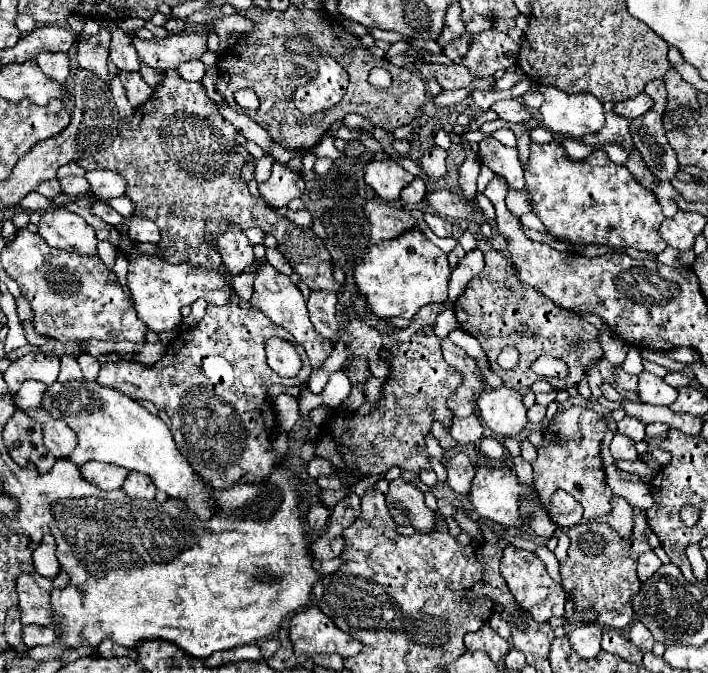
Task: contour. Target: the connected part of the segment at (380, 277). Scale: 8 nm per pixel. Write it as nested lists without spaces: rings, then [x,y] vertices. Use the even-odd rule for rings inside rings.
[[[412,229],[392,241],[380,241],[366,249],[364,257],[356,263],[354,281],[358,289],[366,293],[374,315],[412,319],[422,305],[448,299],[450,273],[452,269],[448,267],[446,253],[430,243],[418,229]]]

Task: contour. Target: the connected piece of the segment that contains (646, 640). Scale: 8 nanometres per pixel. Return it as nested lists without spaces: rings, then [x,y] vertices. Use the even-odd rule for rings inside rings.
[[[634,621],[630,625],[630,641],[634,645],[638,645],[642,651],[652,651],[652,645],[654,645],[654,637],[652,633],[648,631],[648,627],[640,621]]]

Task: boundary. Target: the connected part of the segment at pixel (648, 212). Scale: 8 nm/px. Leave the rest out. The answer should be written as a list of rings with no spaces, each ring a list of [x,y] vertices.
[[[532,143],[530,157],[524,163],[524,177],[526,177],[526,193],[532,205],[532,213],[544,223],[544,229],[554,235],[556,239],[580,243],[580,245],[612,245],[612,247],[634,247],[638,251],[662,253],[668,243],[658,233],[658,227],[664,221],[662,209],[658,199],[652,191],[638,185],[630,171],[624,165],[614,165],[608,161],[604,151],[594,151],[582,161],[572,161],[566,153],[560,151],[562,143]]]

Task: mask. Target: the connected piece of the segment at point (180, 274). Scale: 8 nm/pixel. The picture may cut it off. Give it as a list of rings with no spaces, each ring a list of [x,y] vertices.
[[[124,237],[120,251],[128,257],[128,263],[130,263],[128,287],[132,291],[132,303],[134,303],[136,315],[140,317],[140,321],[144,321],[144,325],[148,325],[150,331],[160,333],[160,331],[174,329],[182,319],[180,309],[184,305],[192,305],[198,297],[206,299],[206,303],[210,305],[224,305],[230,299],[232,291],[226,285],[226,277],[218,269],[206,271],[202,267],[192,267],[188,263],[170,265],[152,255],[136,255],[132,253],[132,247],[134,247],[132,241]]]

